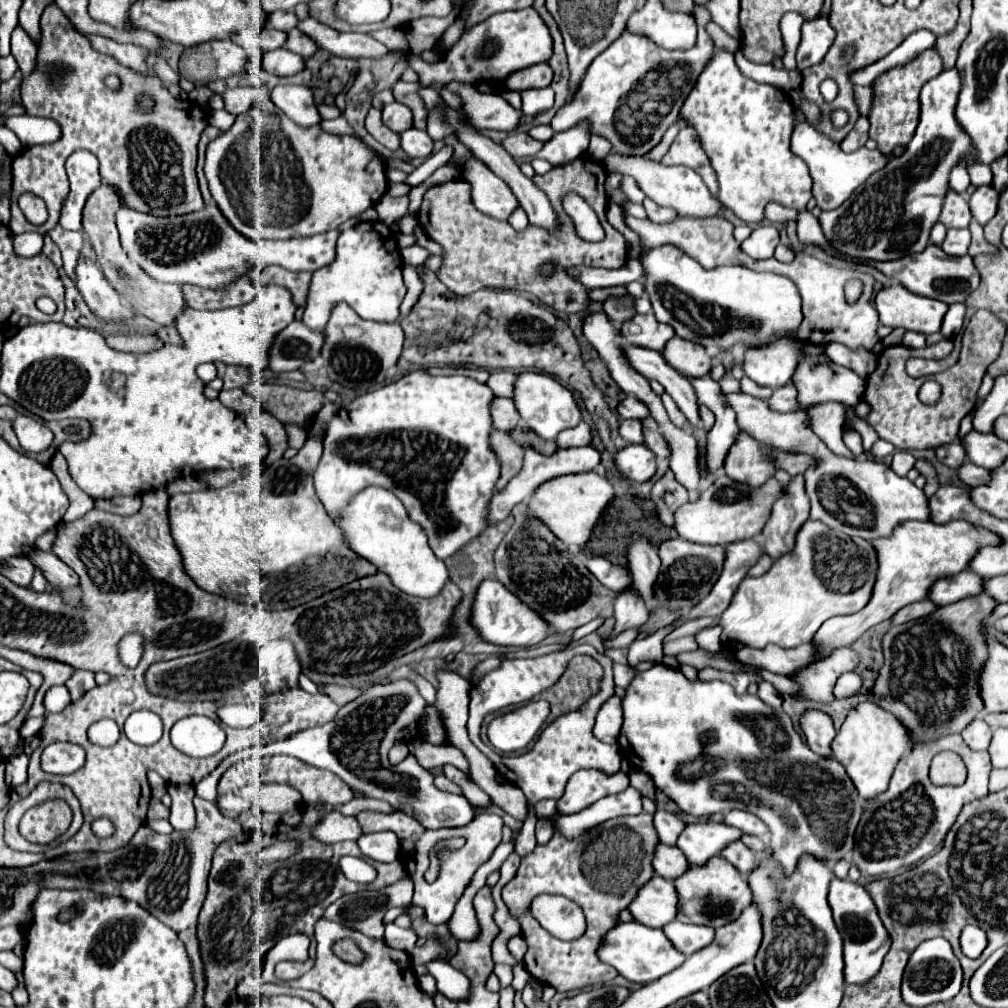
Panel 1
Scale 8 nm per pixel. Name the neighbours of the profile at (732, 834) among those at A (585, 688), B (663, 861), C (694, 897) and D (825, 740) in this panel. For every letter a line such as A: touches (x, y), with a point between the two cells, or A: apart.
A: apart
B: touches (683, 853)
C: touches (704, 864)
D: apart

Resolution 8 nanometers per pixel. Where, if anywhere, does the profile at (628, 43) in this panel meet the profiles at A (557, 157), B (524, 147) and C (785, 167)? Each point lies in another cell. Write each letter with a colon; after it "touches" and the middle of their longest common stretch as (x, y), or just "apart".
A: touches (576, 124)
B: apart
C: touches (692, 87)

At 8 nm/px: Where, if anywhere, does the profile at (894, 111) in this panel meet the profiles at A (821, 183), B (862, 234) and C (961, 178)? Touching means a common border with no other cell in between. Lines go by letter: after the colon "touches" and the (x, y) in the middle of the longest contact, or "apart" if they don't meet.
A: touches (882, 153)
B: touches (919, 107)
C: apart

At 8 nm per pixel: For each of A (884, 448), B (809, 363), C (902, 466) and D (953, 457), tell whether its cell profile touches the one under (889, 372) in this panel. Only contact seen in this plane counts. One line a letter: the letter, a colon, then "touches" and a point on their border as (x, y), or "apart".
A: touches (889, 442)
B: touches (864, 388)
C: touches (904, 449)
D: touches (946, 443)

